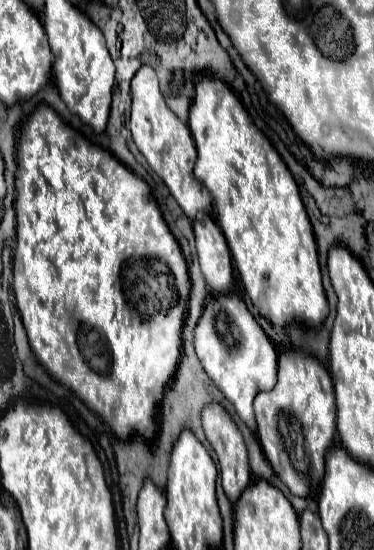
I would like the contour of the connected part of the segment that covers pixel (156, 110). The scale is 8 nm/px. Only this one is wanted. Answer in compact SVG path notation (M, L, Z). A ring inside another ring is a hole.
M141 66L137 70L137 74L133 76L131 98L133 98L131 118L129 118L131 136L133 136L133 142L137 144L139 152L145 156L147 164L151 166L151 170L157 176L161 176L161 180L167 184L169 192L173 194L173 198L177 200L177 204L181 206L181 210L185 212L185 216L189 220L195 220L201 212L209 212L211 202L213 202L211 194L209 194L209 190L203 190L201 182L193 174L193 162L197 158L197 148L193 144L193 136L187 128L187 124L183 124L165 104L165 98L159 90L157 76L151 70L151 66Z

